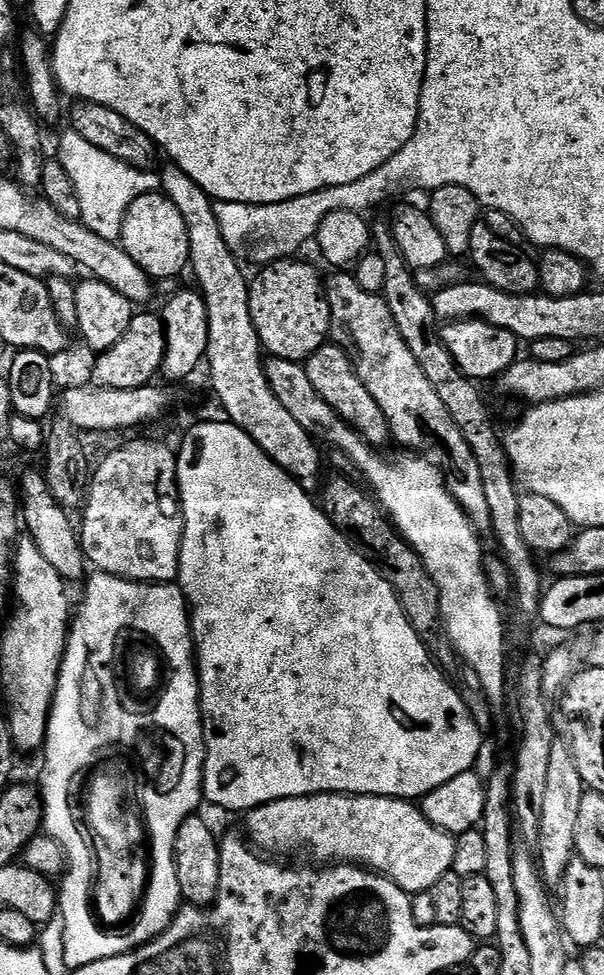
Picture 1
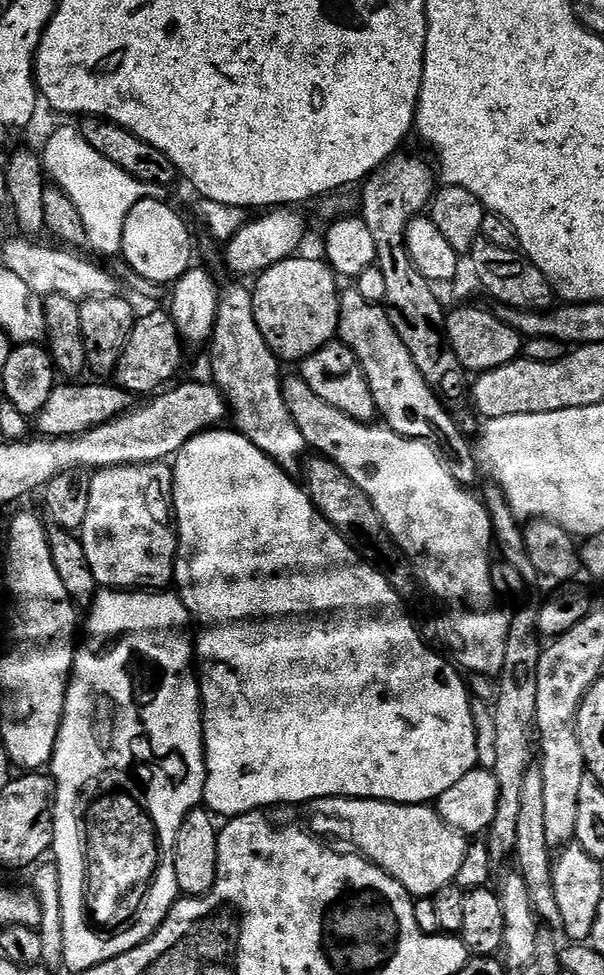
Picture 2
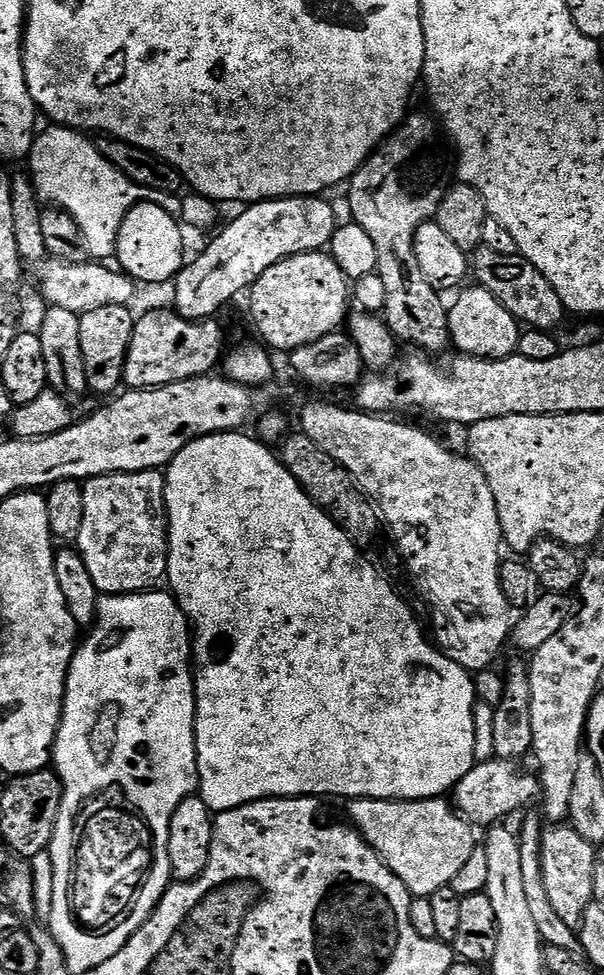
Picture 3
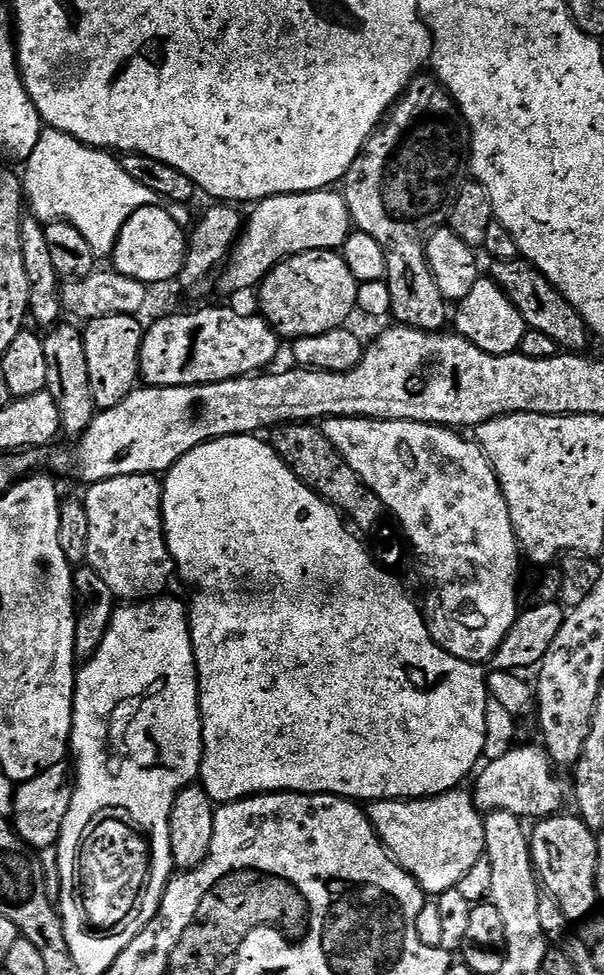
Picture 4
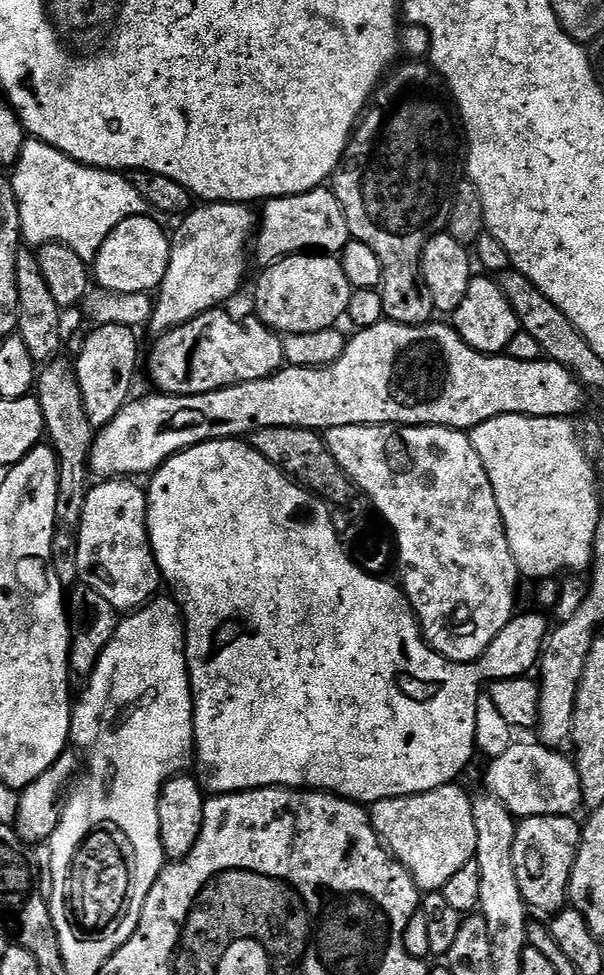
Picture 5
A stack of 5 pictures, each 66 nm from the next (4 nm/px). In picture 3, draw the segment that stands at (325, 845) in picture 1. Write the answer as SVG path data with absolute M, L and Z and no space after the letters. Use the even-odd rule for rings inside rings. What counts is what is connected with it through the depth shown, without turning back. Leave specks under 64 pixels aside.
M437 798L435 800L353 800L347 805L349 807L348 812L352 815L353 821L351 820L351 823L355 825L364 839L368 841L368 844L383 858L388 868L408 887L408 891L416 898L430 898L438 890L449 887L456 875L468 865L470 858L478 851L476 836L472 833L474 831L473 825L465 820L463 816L457 814L454 811L453 805L449 801L448 805L446 801L447 799L444 798Z

